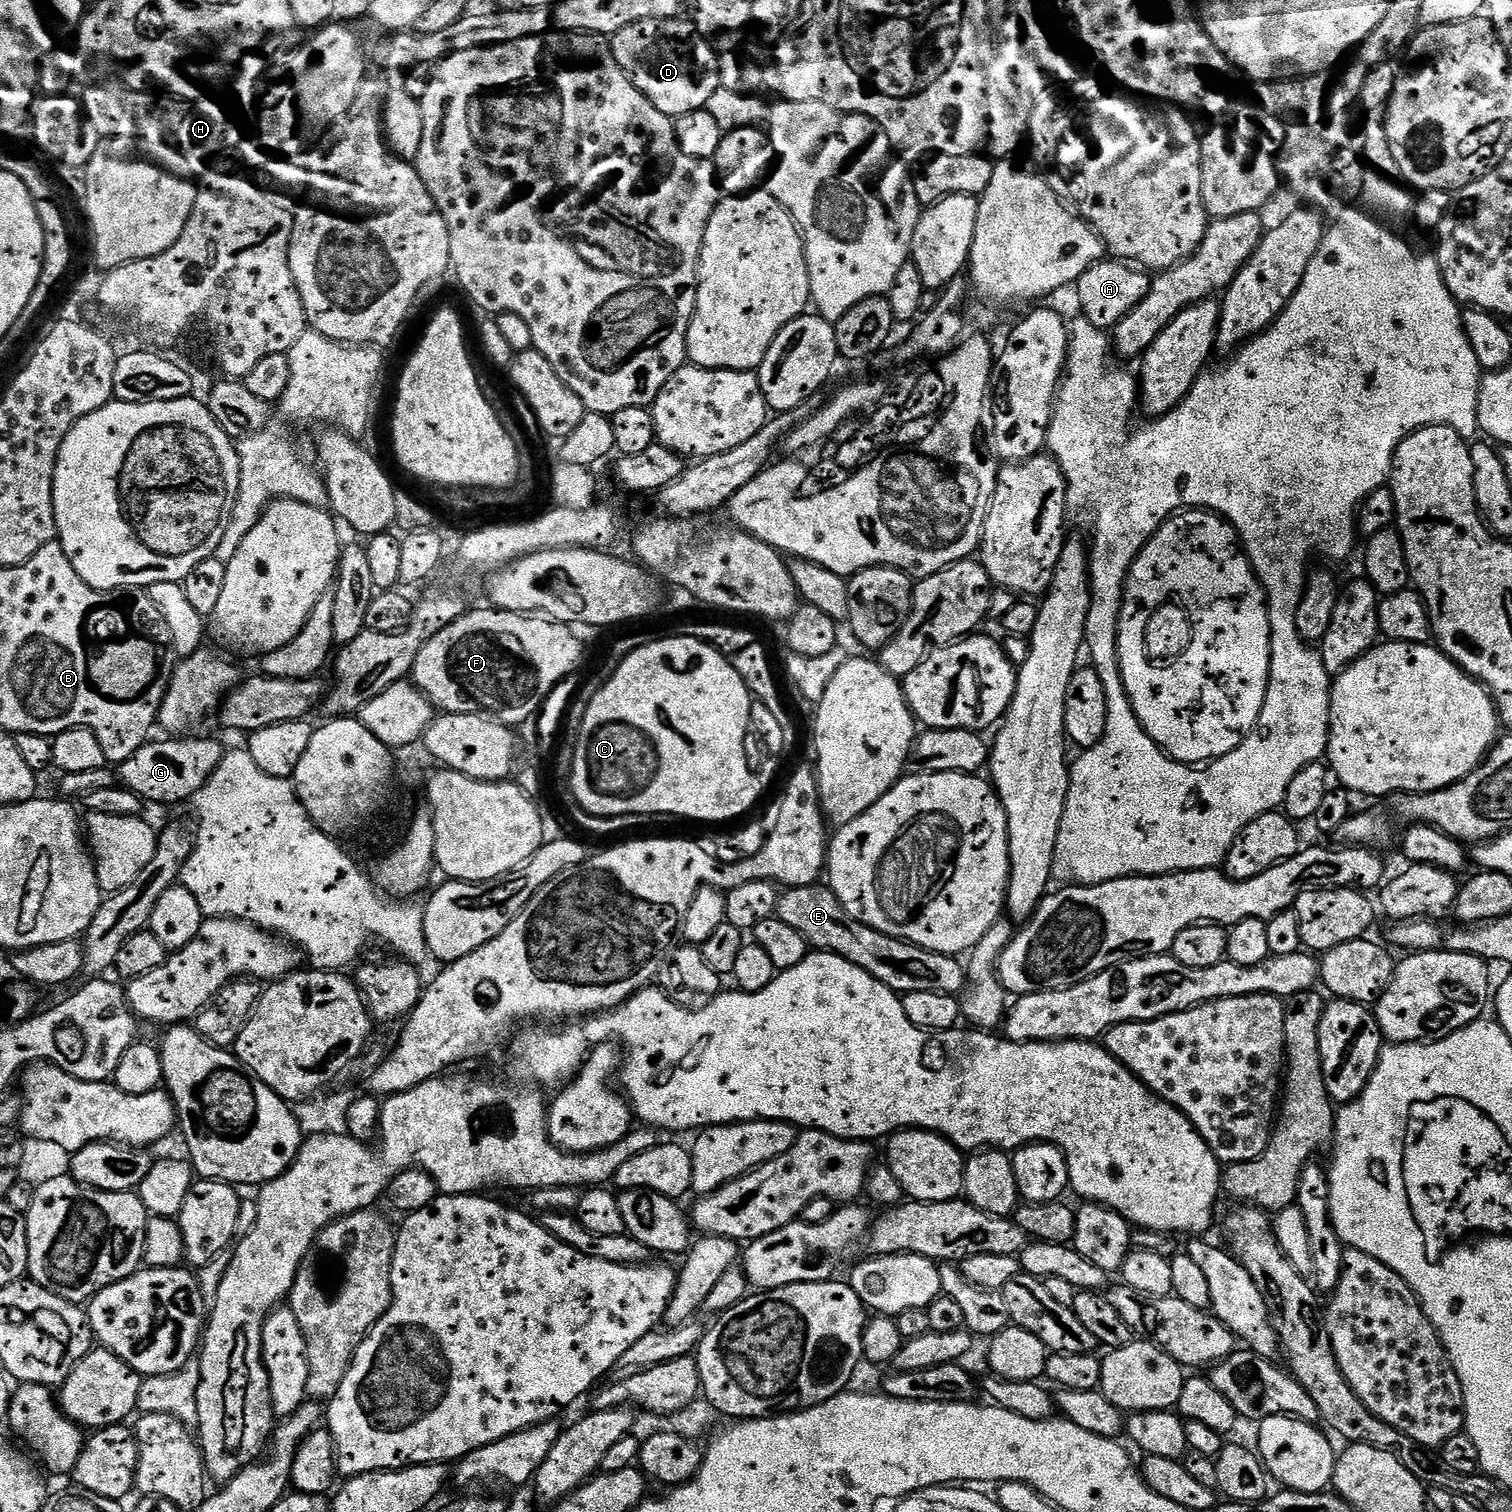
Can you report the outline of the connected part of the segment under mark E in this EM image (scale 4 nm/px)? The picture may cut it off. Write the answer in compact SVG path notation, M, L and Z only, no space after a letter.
M823 883L784 888L776 901L776 916L786 922L786 926L798 930L809 949L833 952L846 958L846 962L854 962L854 966L866 970L866 974L885 984L891 992L903 994L930 990L930 994L959 997L967 985L968 973L957 957L907 944L904 940L887 936L858 922L858 918L851 916L831 888Z

